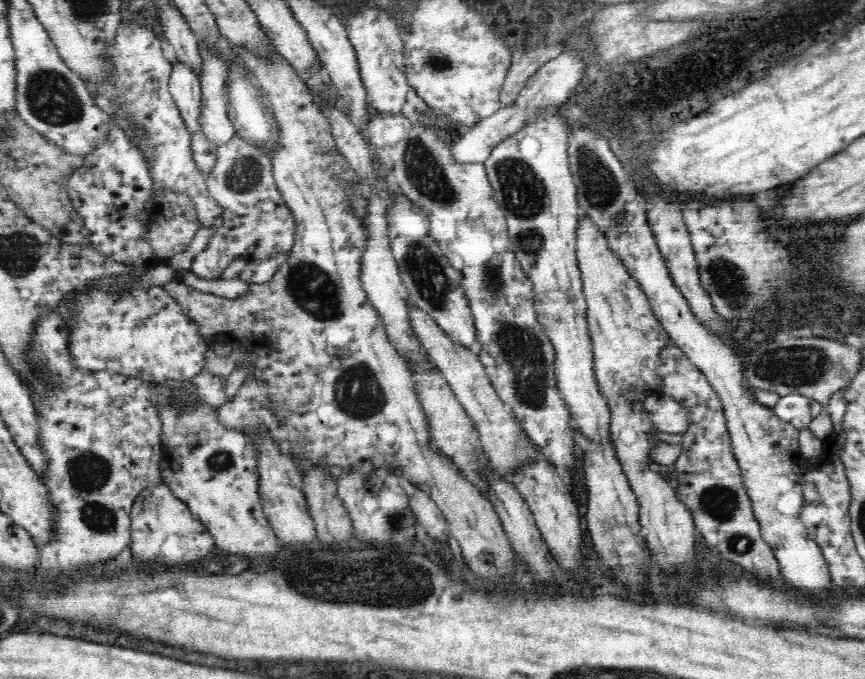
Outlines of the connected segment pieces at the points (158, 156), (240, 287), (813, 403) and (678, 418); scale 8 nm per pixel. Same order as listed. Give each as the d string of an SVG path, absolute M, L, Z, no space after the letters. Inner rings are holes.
M130 21L118 27L113 45L103 52L105 60L113 64L113 73L103 81L98 81L90 86L91 97L94 99L98 109L112 118L127 118L129 124L135 126L144 126L145 137L141 140L139 149L143 156L147 156L146 161L152 177L153 187L151 192L155 195L160 190L169 190L170 192L181 192L187 194L194 203L195 214L197 214L200 226L204 228L213 228L216 232L223 224L223 208L210 196L207 184L205 183L202 171L198 169L196 161L192 159L192 149L190 148L190 131L182 119L182 115L174 102L173 96L169 91L169 80L173 64L170 63L162 53L160 39L148 28Z
M184 270L181 273L182 277L179 281L200 292L212 293L230 300L242 298L244 294L248 294L248 286L250 286L250 283L244 282L240 277L230 279L216 278L210 280L197 277L191 270Z
M801 394L781 396L773 407L780 420L792 424L799 431L815 423L822 409L822 404L817 400Z
M662 394L648 395L643 407L652 426L658 431L668 434L682 434L686 432L690 422L689 408L680 406L672 397Z

